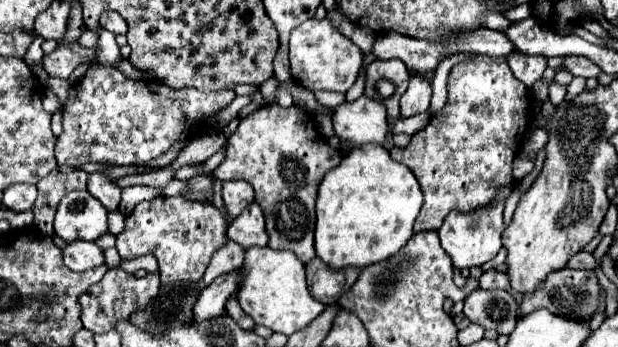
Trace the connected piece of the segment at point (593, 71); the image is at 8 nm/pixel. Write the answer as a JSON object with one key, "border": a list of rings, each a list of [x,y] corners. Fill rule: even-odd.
{"border":[[[564,56],[562,68],[568,70],[572,76],[582,76],[582,78],[596,78],[600,74],[598,66],[594,66],[594,62],[590,62],[584,56]]]}

